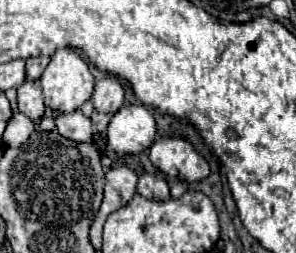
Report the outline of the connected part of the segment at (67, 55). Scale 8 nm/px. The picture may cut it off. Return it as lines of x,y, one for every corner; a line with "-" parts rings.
60,48
40,78
44,104
56,112
78,110
94,90
94,76
88,64
72,48

